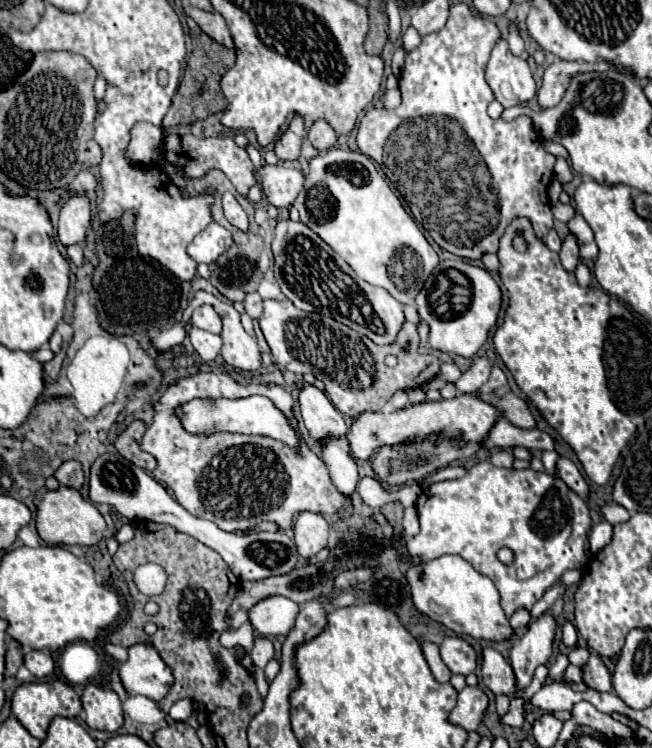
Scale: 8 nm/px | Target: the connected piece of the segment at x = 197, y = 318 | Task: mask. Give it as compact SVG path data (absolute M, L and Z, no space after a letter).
M200 306L194 312L194 316L192 316L192 326L202 328L202 330L208 330L208 332L214 332L214 334L220 334L222 332L222 320L214 312L212 306Z

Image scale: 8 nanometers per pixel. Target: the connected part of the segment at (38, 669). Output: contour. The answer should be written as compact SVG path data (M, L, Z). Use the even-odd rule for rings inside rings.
M30 650L24 656L24 666L38 678L44 678L54 672L54 658L50 652L42 650Z

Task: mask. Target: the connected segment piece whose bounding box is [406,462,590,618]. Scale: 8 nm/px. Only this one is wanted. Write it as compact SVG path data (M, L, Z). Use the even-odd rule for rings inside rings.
M478 462L470 466L462 478L424 488L416 502L420 534L408 538L406 548L412 556L424 560L442 554L460 554L480 574L492 578L502 598L500 604L510 618L520 608L530 610L566 570L582 568L582 562L588 558L584 544L590 528L590 512L586 508L586 516L578 516L576 520L568 492L570 488L564 480L544 470L508 470L496 468L490 462ZM500 548L514 552L510 564L502 564L496 558ZM564 558L568 558L566 570L550 570L552 564L560 564Z

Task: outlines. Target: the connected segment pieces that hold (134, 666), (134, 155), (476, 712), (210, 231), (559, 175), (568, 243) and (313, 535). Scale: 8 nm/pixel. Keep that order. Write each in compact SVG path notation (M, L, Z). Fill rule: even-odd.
M136 644L128 650L128 660L120 666L120 678L130 696L142 694L152 700L162 700L172 682L172 670L164 664L154 646Z
M136 124L132 130L132 140L128 148L128 160L136 164L156 162L160 160L160 144L162 144L162 130L152 124Z
M466 686L458 694L458 704L450 714L450 722L466 730L478 730L488 708L488 694L478 686Z
M212 222L208 228L204 228L188 246L188 254L196 262L214 262L220 254L224 254L234 244L232 232L224 226Z
M558 158L556 164L554 164L554 174L556 174L556 180L558 182L570 182L572 180L572 172L570 172L570 166L564 158Z
M568 234L568 238L562 242L560 260L562 260L562 266L564 266L568 272L574 272L576 266L578 266L578 262L580 262L578 244L576 244L576 238L574 238L572 234Z
M302 512L294 524L296 534L296 548L302 558L310 558L318 554L328 544L328 522L322 514L314 512Z

